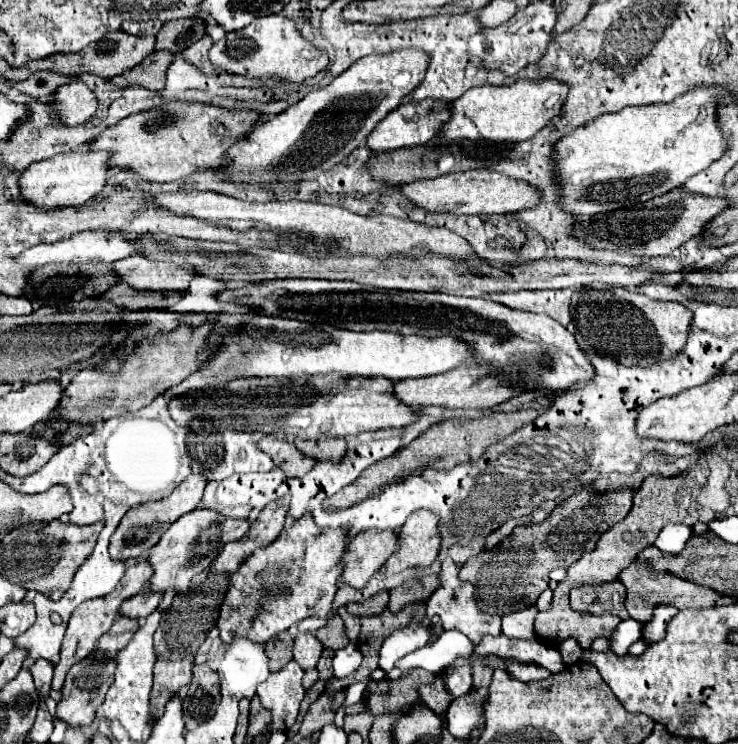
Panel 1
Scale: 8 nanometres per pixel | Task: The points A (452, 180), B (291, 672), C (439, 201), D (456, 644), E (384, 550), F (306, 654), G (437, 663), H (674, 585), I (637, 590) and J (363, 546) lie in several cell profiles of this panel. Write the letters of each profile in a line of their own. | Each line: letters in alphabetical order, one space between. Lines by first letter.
A C
B
D G
E J
F
H I

